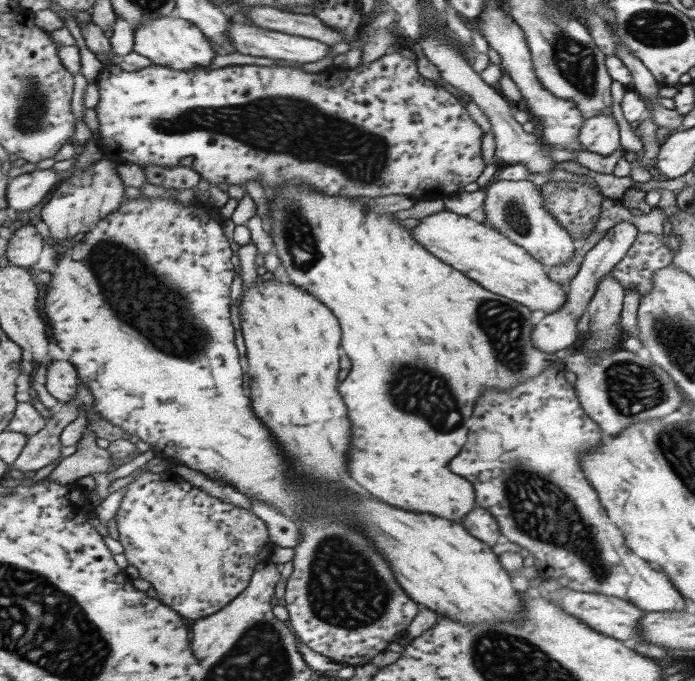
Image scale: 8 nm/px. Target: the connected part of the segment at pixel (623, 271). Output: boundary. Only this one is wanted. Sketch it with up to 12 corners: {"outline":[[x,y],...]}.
{"outline":[[668,230],[637,232],[623,259],[609,272],[641,297],[656,270],[673,260]]}

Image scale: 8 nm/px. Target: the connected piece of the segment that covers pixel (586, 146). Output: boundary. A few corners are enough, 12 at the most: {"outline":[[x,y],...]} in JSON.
{"outline":[[603,111],[586,118],[583,150],[609,156],[619,148],[617,124]]}

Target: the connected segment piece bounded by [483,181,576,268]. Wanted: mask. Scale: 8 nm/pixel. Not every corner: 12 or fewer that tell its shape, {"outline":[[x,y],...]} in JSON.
{"outline":[[532,181],[485,191],[489,226],[547,268],[575,257],[575,240]]}

